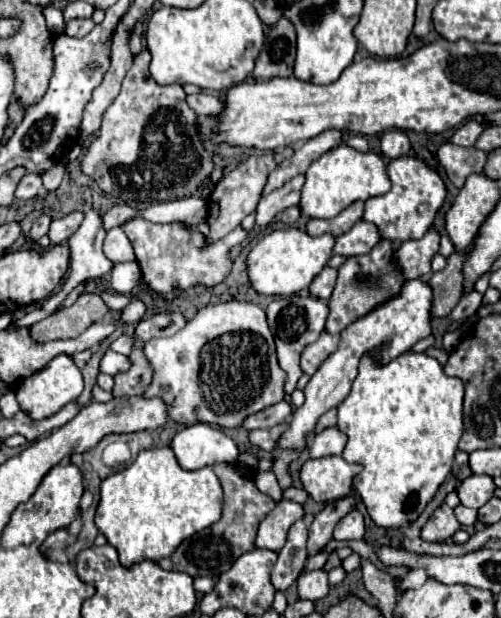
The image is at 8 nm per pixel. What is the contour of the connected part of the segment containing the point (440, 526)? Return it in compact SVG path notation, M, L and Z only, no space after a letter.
M441 505L435 509L435 513L429 517L425 527L421 529L421 539L423 541L445 541L453 537L453 533L459 529L459 521L455 519L455 513L451 507Z

